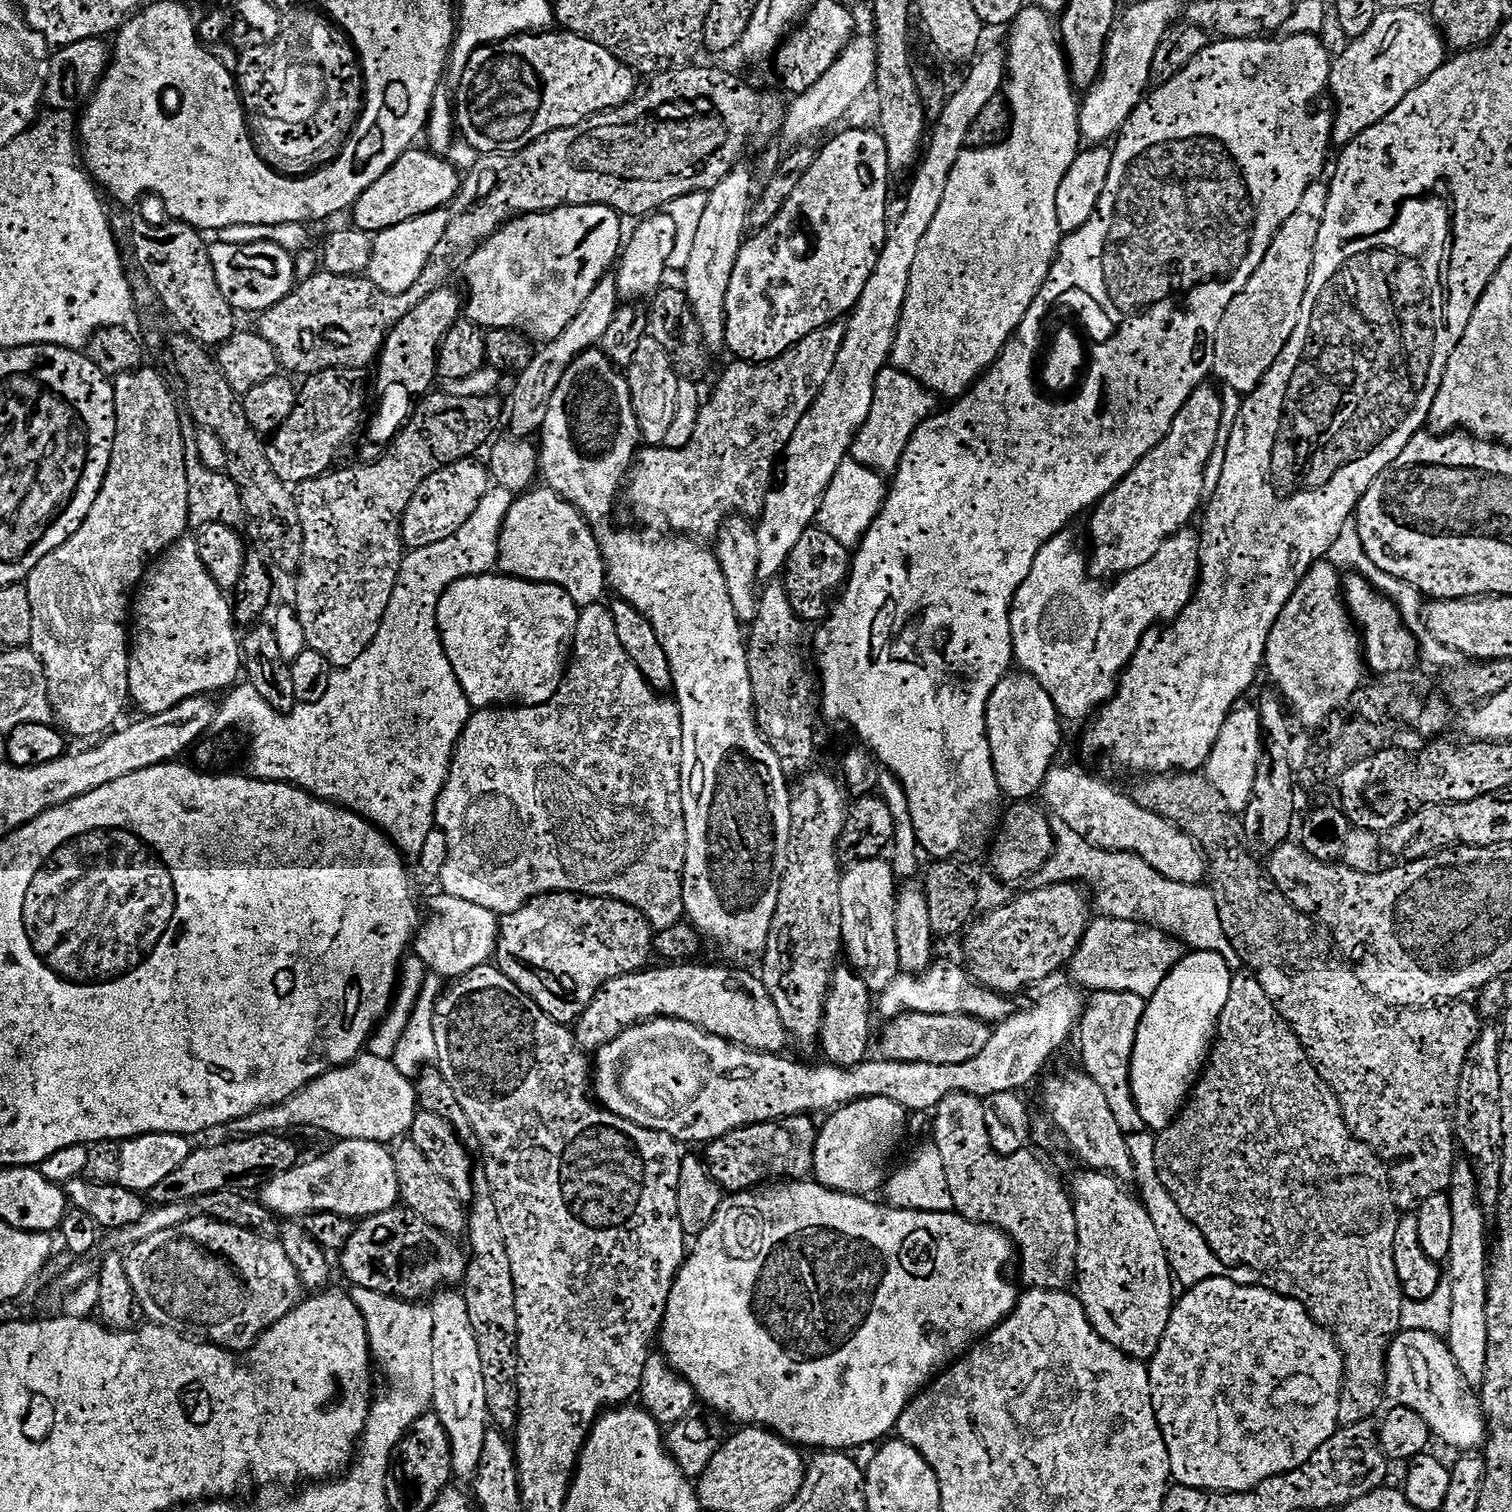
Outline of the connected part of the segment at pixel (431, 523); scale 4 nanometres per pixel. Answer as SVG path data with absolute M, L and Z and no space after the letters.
M472 458L459 460L457 464L446 466L421 482L404 507L400 522L400 534L409 549L423 548L433 540L442 540L457 532L471 516L477 515L479 508L476 507L488 488L490 473L483 463L475 464L474 461Z

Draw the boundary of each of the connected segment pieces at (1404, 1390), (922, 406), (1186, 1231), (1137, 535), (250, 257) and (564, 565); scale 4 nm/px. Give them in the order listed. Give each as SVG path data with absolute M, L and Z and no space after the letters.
M1401 1331L1389 1345L1388 1363L1392 1365L1388 1369L1388 1379L1384 1390L1387 1390L1389 1398L1397 1407L1412 1410L1426 1422L1429 1431L1448 1445L1462 1450L1468 1450L1481 1445L1482 1438L1478 1436L1479 1422L1466 1406L1466 1383L1453 1358L1448 1342L1437 1334L1424 1331Z
M885 366L877 372L875 392L870 414L854 435L851 457L881 474L895 473L909 438L923 420L933 414L935 397L908 373L894 366Z
M1144 1174L1140 1178L1140 1192L1138 1196L1145 1211L1160 1238L1163 1248L1166 1250L1167 1258L1175 1281L1184 1288L1208 1281L1215 1276L1225 1275L1224 1264L1209 1249L1208 1243L1203 1235L1196 1230L1196 1225L1190 1223L1184 1214L1178 1210L1177 1203L1165 1190L1165 1186L1155 1174Z
M1201 386L1193 391L1180 409L1184 416L1177 412L1170 425L1176 432L1169 428L1166 433L1172 440L1164 436L1168 444L1160 440L1156 445L1160 452L1153 448L1144 457L1148 464L1141 460L1144 468L1137 464L1140 472L1133 468L1128 473L1132 477L1132 480L1127 480L1128 484L1120 480L1116 485L1116 496L1106 493L1104 497L1108 499L1108 504L1104 504L1104 508L1095 505L1100 511L1100 516L1095 516L1100 536L1104 536L1104 532L1112 532L1112 528L1124 528L1124 544L1120 544L1120 552L1104 544L1104 548L1100 547L1100 556L1090 556L1091 566L1096 567L1104 576L1112 578L1146 563L1169 537L1187 529L1191 525L1192 515L1201 511L1204 467L1212 456L1224 408L1214 389Z
M227 242L226 245L212 246L208 254L216 278L216 287L229 308L237 313L258 314L267 306L277 304L287 295L288 288L283 285L284 276L278 272L277 264L286 261L290 256L285 249L273 242L267 242L263 246L262 254L255 255L252 252L244 252L244 250Z
M547 486L533 487L517 500L520 501L509 510L508 517L503 517L498 533L499 571L521 580L556 584L566 590L566 594L570 594L570 598L580 610L591 604L601 603L600 595L606 592L606 569L598 551L598 542L580 513Z

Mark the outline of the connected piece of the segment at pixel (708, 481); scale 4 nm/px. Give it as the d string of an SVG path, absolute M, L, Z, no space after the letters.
M808 336L805 340L795 341L794 346L789 347L788 351L783 352L777 360L768 360L765 364L753 364L751 362L732 362L732 365L720 376L720 381L716 384L716 389L712 392L712 397L700 408L700 413L696 416L696 425L692 428L692 437L685 442L684 448L676 448L671 452L668 446L644 446L639 449L638 455L630 469L630 475L626 482L626 492L628 488L629 500L637 504L640 508L649 508L656 516L665 516L670 523L681 533L691 533L691 528L696 528L700 520L707 518L711 512L716 512L721 508L722 513L728 514L733 510L746 510L742 508L752 508L763 501L766 493L773 487L772 467L781 459L788 443L791 442L791 436L795 432L800 419L808 413L811 413L813 404L818 399L818 392L812 389L812 383L816 380L816 371L820 368L820 359L824 356L824 344L816 336Z

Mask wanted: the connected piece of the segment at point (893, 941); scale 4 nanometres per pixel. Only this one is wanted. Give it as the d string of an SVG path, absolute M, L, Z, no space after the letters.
M884 858L866 859L853 863L839 881L842 912L839 919L843 925L846 952L856 963L855 971L873 993L886 992L896 976L902 972L899 958L899 934L896 930L898 903L898 877L893 865Z

